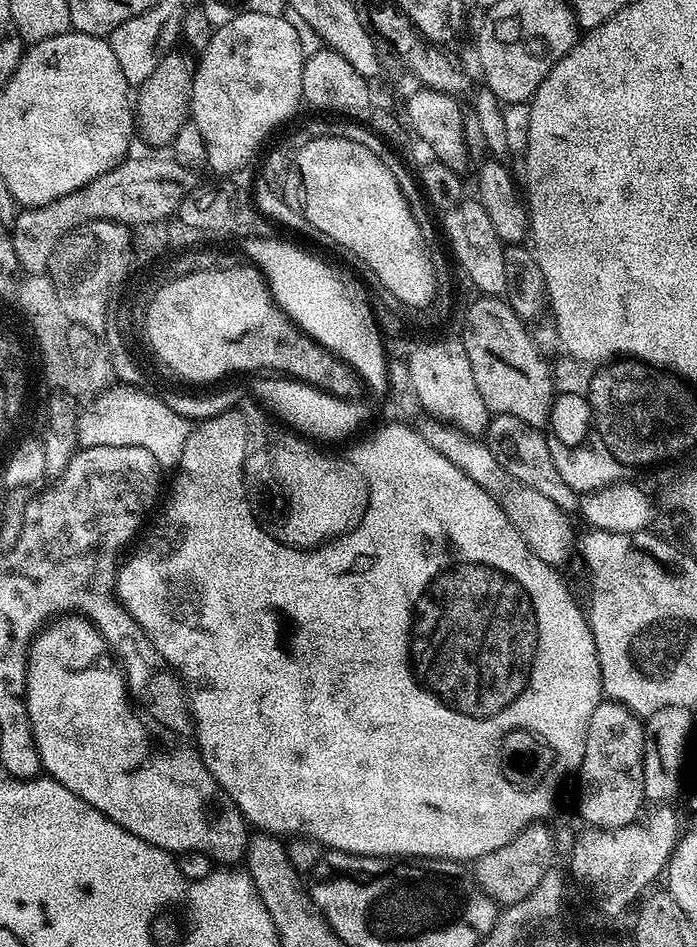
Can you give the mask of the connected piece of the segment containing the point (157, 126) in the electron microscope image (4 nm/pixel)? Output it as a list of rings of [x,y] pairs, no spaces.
[[[173,50],[158,62],[154,74],[146,78],[144,84],[139,85],[134,96],[134,124],[138,129],[138,136],[149,144],[149,149],[167,149],[172,140],[182,130],[182,126],[189,123],[192,107],[192,74],[194,60],[183,56],[180,50]]]

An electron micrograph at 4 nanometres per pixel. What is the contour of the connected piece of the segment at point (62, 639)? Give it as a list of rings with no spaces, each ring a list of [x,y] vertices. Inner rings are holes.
[[[64,614],[37,632],[28,649],[28,681],[24,697],[41,769],[51,779],[66,786],[66,790],[78,794],[82,802],[90,802],[94,810],[106,814],[106,818],[142,838],[142,842],[158,846],[164,852],[201,852],[213,862],[221,860],[224,866],[245,859],[250,828],[243,814],[236,809],[236,803],[220,789],[199,751],[191,747],[176,748],[173,752],[152,749],[143,722],[132,713],[134,704],[128,695],[123,671],[92,621],[79,614]]]

